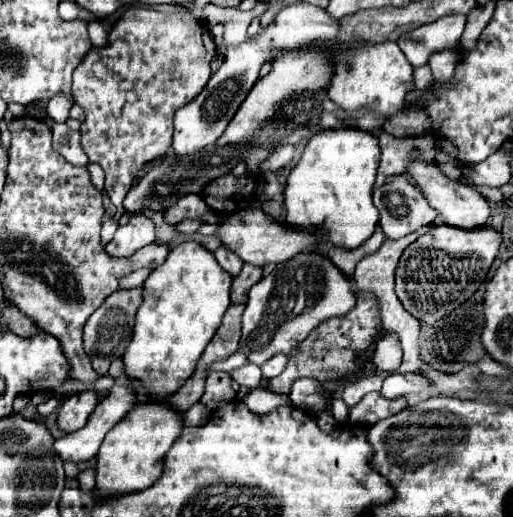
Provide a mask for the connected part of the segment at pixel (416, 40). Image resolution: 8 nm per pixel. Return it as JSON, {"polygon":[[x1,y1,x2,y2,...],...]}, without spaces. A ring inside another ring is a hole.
{"polygon":[[443,16,433,24,419,26,417,30,403,34,397,44,407,56,411,66,423,66,437,50,451,50,459,46,459,38,465,28,465,16]]}

